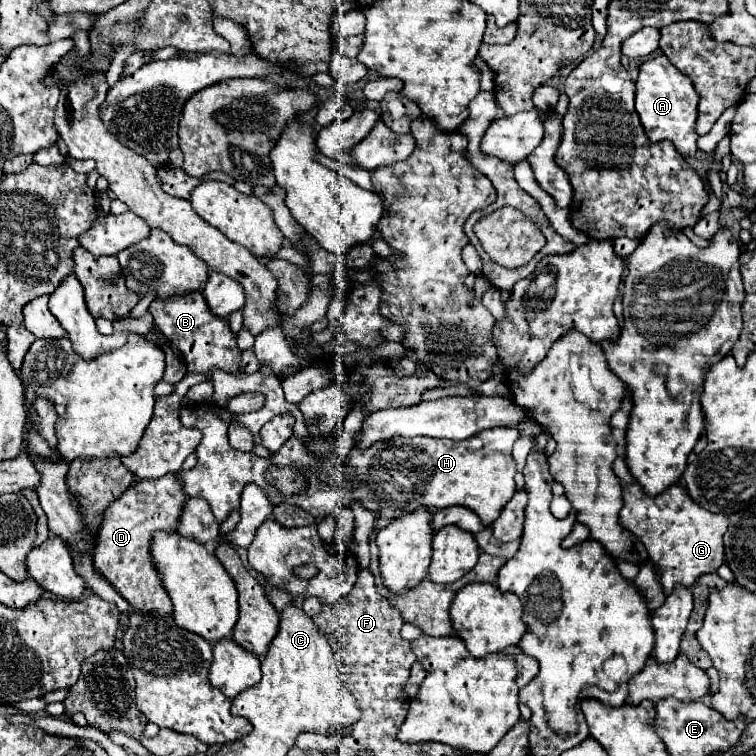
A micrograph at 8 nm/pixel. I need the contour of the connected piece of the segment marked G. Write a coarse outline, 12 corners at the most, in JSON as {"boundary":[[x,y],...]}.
{"boundary":[[633,399],[611,419],[619,521],[643,541],[663,591],[723,563],[729,519],[679,483],[651,497],[625,463]]}

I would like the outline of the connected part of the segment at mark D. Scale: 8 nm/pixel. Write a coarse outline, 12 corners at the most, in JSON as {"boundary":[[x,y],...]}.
{"boundary":[[177,473],[105,509],[93,565],[137,611],[173,611],[149,547],[177,533]]}

